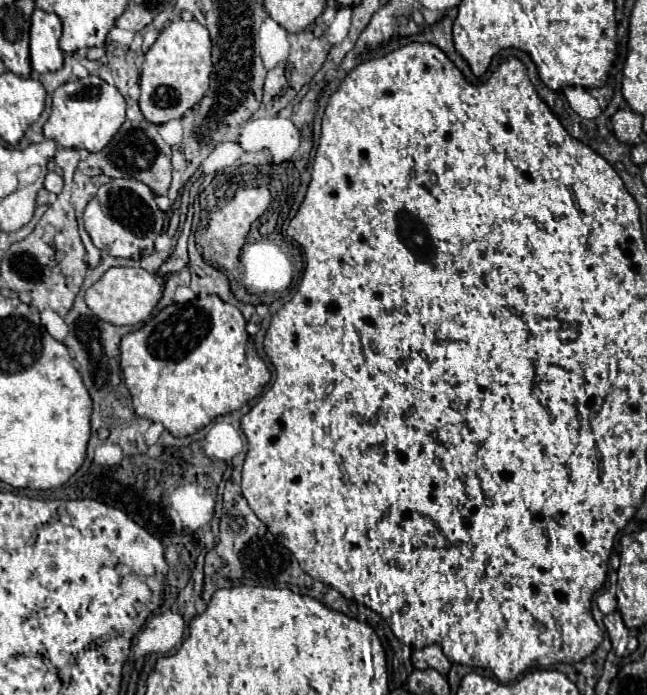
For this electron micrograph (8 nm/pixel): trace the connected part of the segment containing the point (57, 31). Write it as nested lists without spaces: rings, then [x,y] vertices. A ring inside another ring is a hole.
[[[38,8],[32,14],[30,26],[30,64],[34,76],[56,72],[64,64],[64,54],[58,48],[62,36],[62,22],[56,14],[40,12]]]

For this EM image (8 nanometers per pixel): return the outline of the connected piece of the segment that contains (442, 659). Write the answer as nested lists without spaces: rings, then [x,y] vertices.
[[[438,644],[426,646],[422,650],[414,650],[412,652],[412,664],[418,670],[426,670],[426,668],[436,668],[442,676],[448,674],[450,670],[450,660],[442,654],[442,648]]]

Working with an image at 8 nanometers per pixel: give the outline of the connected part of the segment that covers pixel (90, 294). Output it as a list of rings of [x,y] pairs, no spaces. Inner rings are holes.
[[[110,268],[86,290],[86,304],[104,322],[110,322],[114,326],[132,326],[152,316],[152,310],[156,308],[160,296],[162,290],[156,282],[156,276],[144,272],[144,268]]]

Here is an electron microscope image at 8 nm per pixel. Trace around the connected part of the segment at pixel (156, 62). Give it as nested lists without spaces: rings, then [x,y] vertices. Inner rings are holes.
[[[174,20],[160,32],[146,52],[140,74],[140,110],[148,122],[164,124],[168,120],[182,118],[188,108],[204,98],[212,70],[210,50],[212,44],[208,30],[196,20]]]

